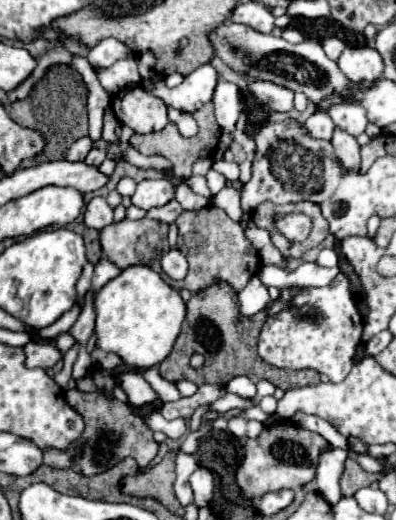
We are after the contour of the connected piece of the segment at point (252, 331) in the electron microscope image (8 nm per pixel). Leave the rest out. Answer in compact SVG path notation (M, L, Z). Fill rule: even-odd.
M218 283L200 293L194 293L194 297L186 305L188 305L188 311L186 311L186 321L184 321L184 331L178 337L172 353L158 365L160 377L174 381L174 383L182 381L182 379L190 379L196 385L214 383L214 385L226 387L230 379L234 379L238 375L246 375L250 379L258 377L258 381L268 379L284 391L320 383L320 375L312 369L282 371L282 369L274 369L274 367L266 365L258 357L256 343L258 343L258 333L266 321L266 313L262 311L254 317L240 315L236 291L228 283ZM194 353L204 355L204 365L200 369L194 369L190 365L190 357Z

